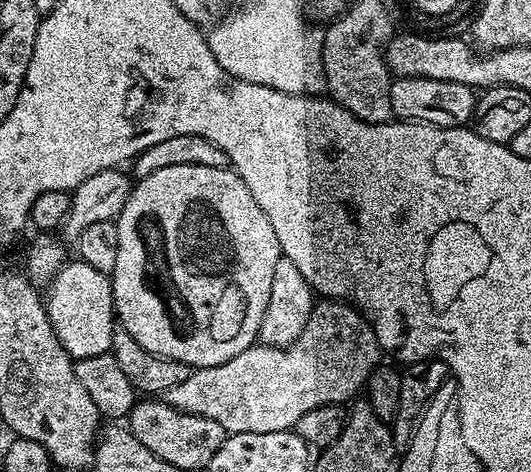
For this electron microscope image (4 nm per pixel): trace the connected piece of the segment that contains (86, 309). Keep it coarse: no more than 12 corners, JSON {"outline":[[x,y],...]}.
{"outline":[[65,261],[47,283],[54,336],[72,359],[111,351],[109,275]]}

